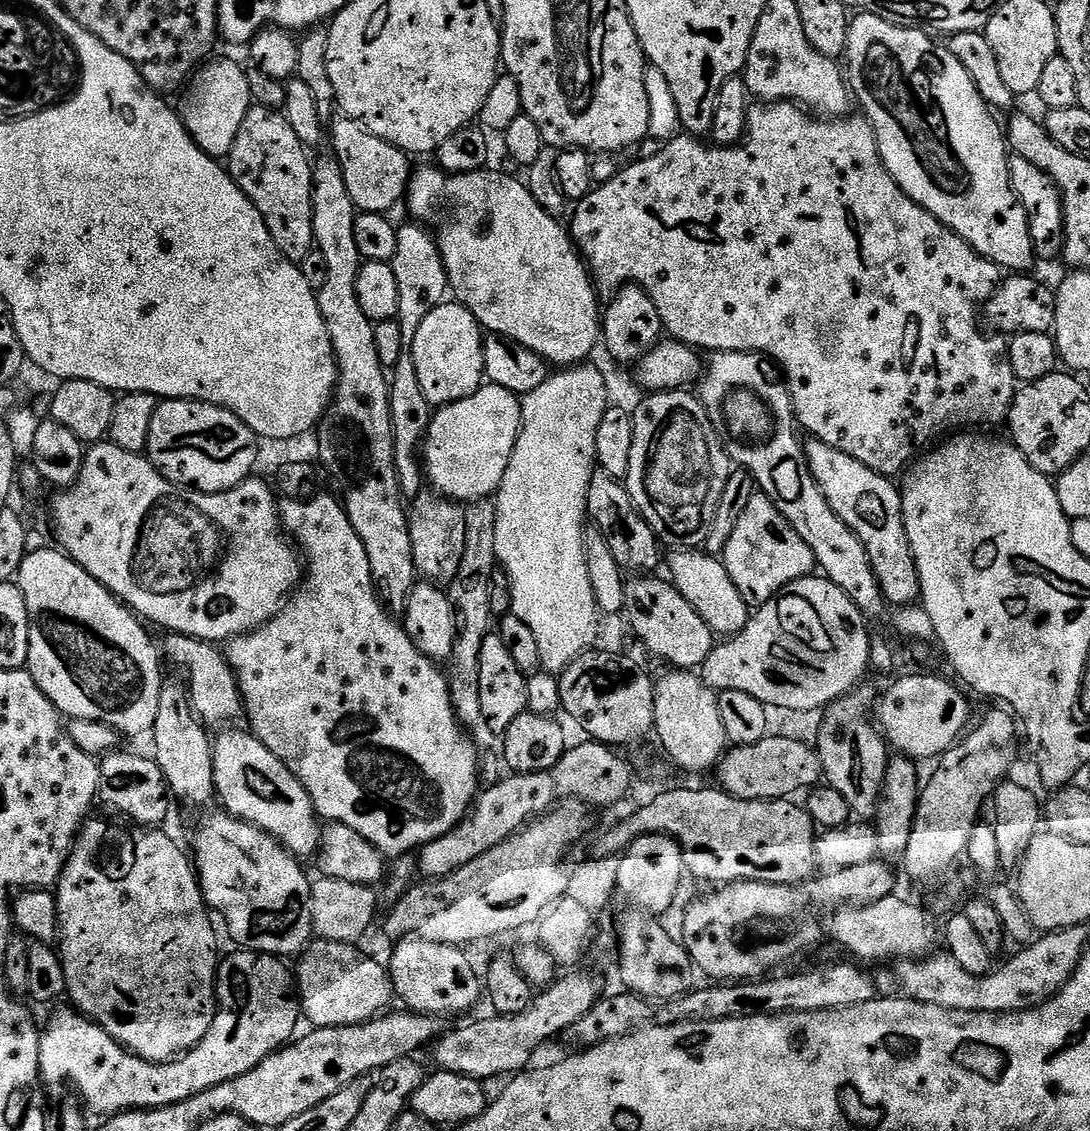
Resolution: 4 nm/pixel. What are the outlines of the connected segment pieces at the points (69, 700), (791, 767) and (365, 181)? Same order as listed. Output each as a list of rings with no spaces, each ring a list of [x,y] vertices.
[[[52,548],[29,551],[18,573],[18,583],[30,614],[30,654],[26,670],[34,682],[38,682],[42,694],[46,694],[65,717],[104,723],[124,736],[151,733],[158,718],[158,694],[166,679],[165,673],[160,673],[162,652],[157,641],[155,644],[148,637],[141,617],[123,600],[86,574],[86,570],[63,551]]]
[[[769,734],[762,742],[754,742],[750,746],[732,746],[720,759],[714,776],[717,776],[719,787],[739,800],[783,800],[795,797],[795,792],[803,793],[821,783],[820,755],[811,743],[803,744],[800,740],[791,740],[788,736]]]
[[[343,114],[331,117],[332,144],[331,151],[336,153],[342,166],[342,178],[346,182],[346,190],[350,190],[350,198],[354,202],[357,213],[382,212],[391,213],[396,203],[405,199],[410,179],[408,168],[409,153],[396,148],[390,142],[378,138],[366,126],[362,126],[354,118]]]

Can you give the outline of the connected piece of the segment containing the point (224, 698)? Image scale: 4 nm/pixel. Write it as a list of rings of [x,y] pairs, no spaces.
[[[168,634],[165,637],[164,644],[162,640],[163,655],[167,663],[169,660],[170,663],[177,664],[181,668],[179,671],[187,677],[188,697],[196,715],[208,726],[213,726],[212,724],[224,726],[235,721],[232,719],[238,714],[241,715],[242,701],[240,688],[236,684],[236,675],[228,664],[227,655],[221,649],[219,652],[216,649],[219,647],[215,643],[195,640],[193,636]]]

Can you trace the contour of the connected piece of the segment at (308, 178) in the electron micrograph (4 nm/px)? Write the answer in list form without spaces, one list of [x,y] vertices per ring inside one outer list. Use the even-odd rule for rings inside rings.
[[[252,107],[246,114],[238,138],[234,138],[234,146],[226,158],[226,167],[232,175],[242,194],[254,202],[258,214],[262,214],[262,222],[266,222],[266,230],[270,230],[270,238],[274,238],[274,246],[282,250],[282,254],[290,262],[300,265],[306,254],[314,251],[316,235],[314,234],[314,210],[312,209],[312,170],[313,161],[308,160],[309,149],[294,134],[283,111],[274,108]]]

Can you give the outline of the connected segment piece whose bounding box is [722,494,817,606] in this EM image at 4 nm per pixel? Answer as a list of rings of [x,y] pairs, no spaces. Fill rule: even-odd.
[[[763,494],[752,496],[746,510],[742,510],[742,518],[738,518],[738,526],[734,526],[730,542],[726,542],[722,559],[734,586],[738,586],[738,594],[750,606],[765,604],[790,582],[813,575],[817,567],[810,546],[798,538],[772,499]]]

